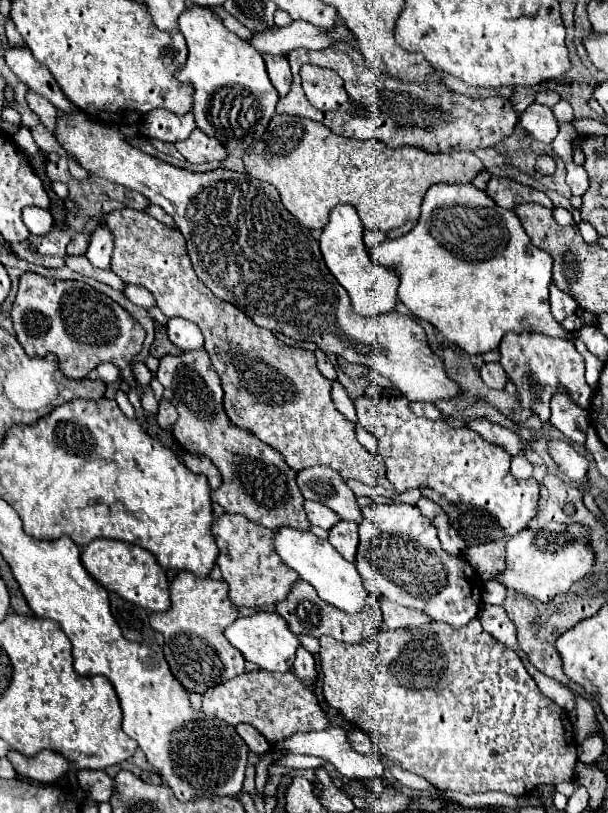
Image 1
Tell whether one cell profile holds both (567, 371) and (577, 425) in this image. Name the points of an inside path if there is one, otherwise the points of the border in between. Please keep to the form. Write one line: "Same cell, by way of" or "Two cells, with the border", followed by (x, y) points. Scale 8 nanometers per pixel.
Two cells, with the border (565, 393), (579, 407), (581, 407), (581, 409), (588, 411)

